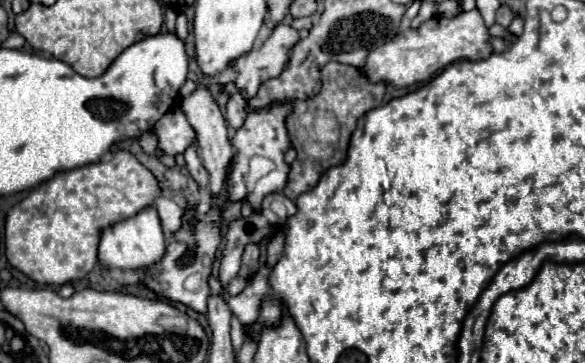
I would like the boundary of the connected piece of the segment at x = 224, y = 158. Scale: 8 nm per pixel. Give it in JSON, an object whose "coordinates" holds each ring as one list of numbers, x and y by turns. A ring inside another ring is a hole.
{"coordinates":[[198,85,196,91,190,97,184,97,180,109,188,117,188,123,192,125,192,129,196,131,198,145,200,145,200,157,204,161,204,167,210,173,210,191,212,191,212,197,216,201,218,193,224,189,226,171,228,171,228,165,232,161,232,147,230,147,230,141,228,141,228,129,226,129,224,115,220,111,212,91,206,85]]}

